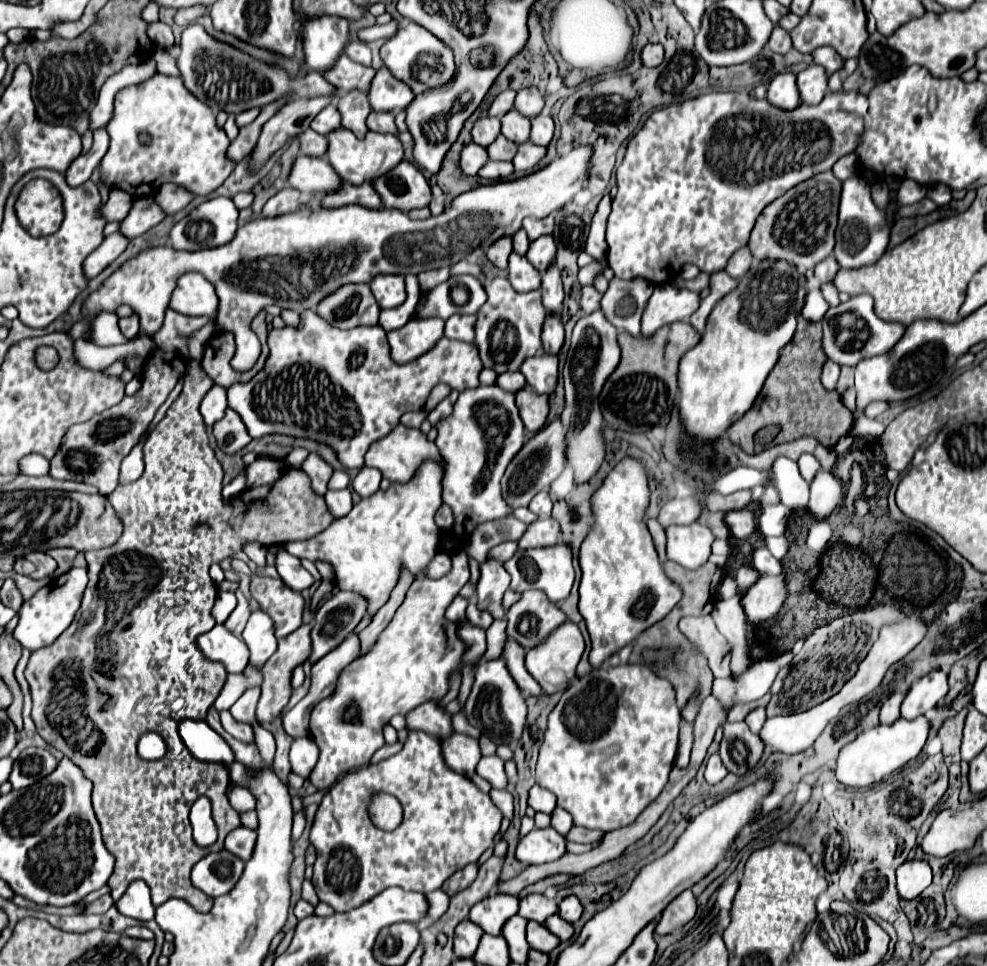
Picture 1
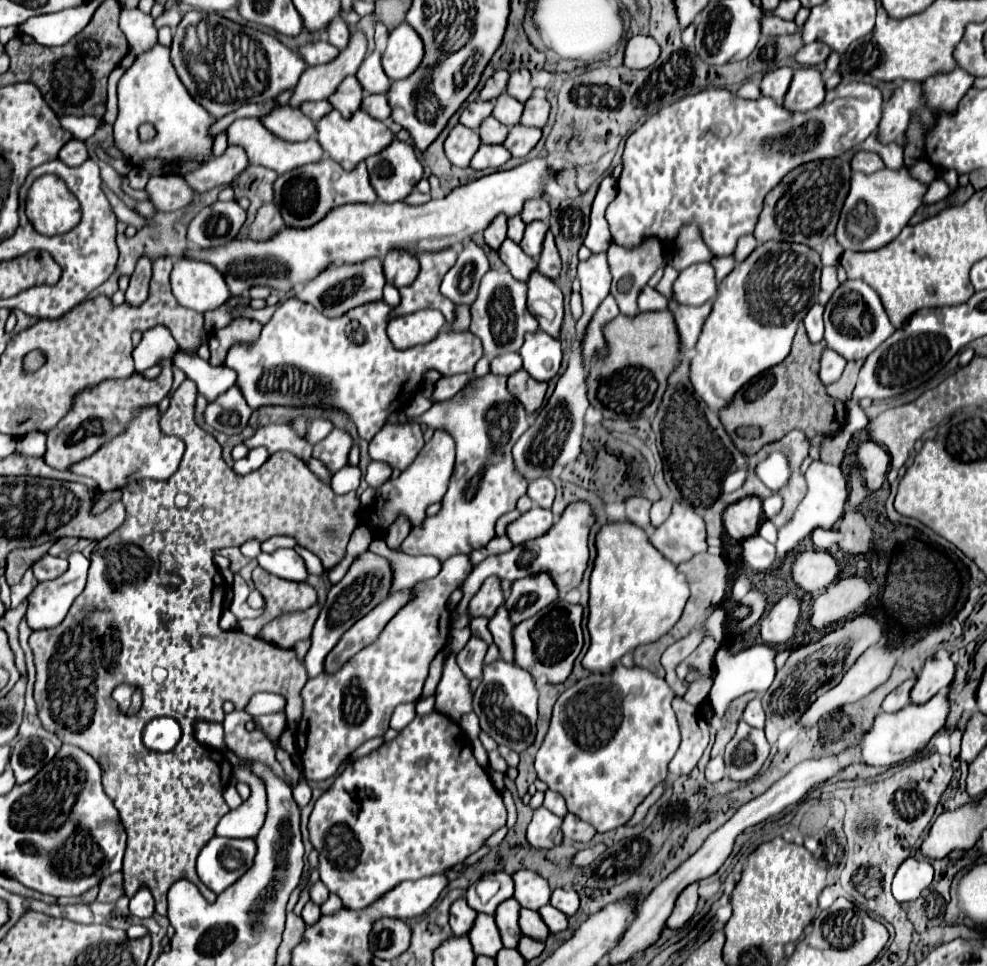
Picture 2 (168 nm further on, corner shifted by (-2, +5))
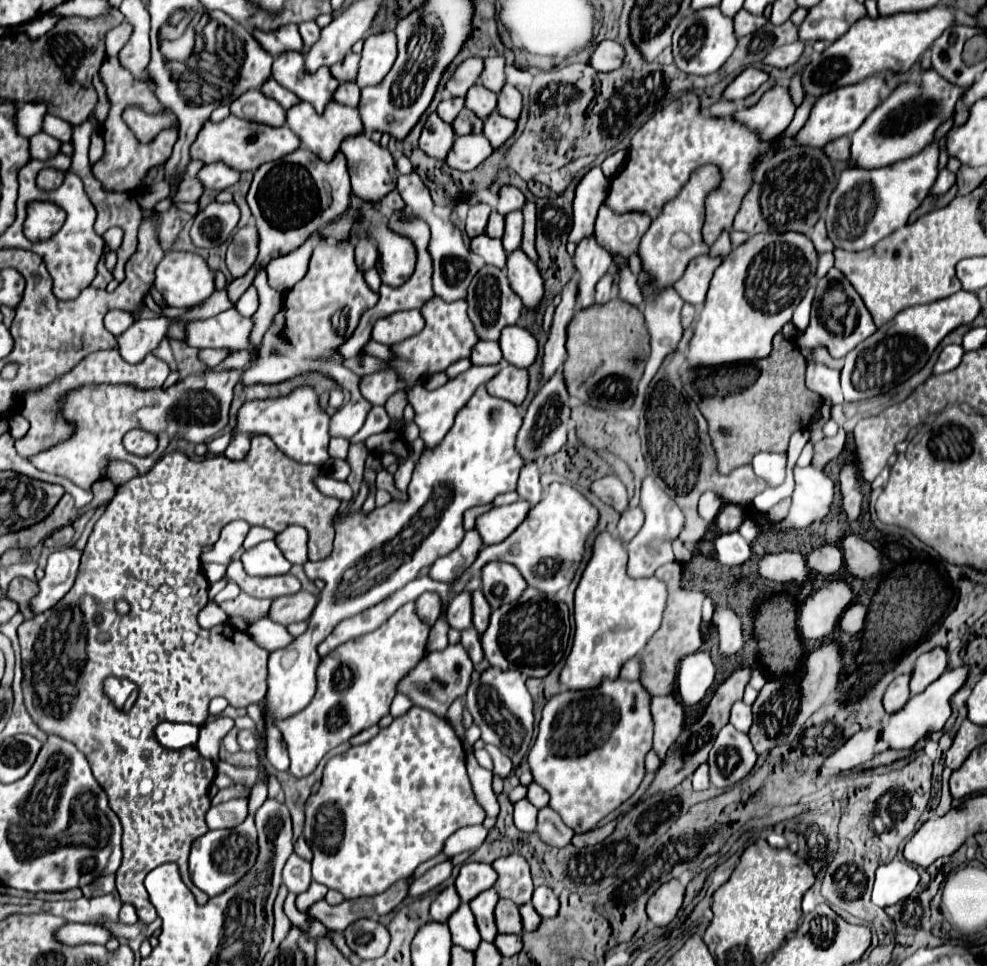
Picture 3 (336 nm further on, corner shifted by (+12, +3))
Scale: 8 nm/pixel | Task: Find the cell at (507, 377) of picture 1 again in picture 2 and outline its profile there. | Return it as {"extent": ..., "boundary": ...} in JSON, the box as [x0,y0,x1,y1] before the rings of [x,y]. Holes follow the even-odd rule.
{"extent":[491,352,523,376],"boundary":[[[509,352],[505,356],[497,356],[491,360],[491,372],[493,374],[503,374],[509,376],[511,372],[517,372],[523,366],[521,356],[517,352]]]}

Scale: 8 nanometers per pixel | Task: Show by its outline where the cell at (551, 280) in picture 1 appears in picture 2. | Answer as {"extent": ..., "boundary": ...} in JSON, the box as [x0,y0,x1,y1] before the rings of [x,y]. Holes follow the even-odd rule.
{"extent":[537,230,561,280],"boundary":[[[547,230],[547,236],[545,236],[545,240],[543,240],[543,252],[541,252],[541,256],[539,256],[537,268],[539,268],[539,272],[551,276],[551,280],[557,280],[557,278],[559,278],[561,258],[559,258],[559,252],[557,252],[557,248],[555,248],[551,230]]]}

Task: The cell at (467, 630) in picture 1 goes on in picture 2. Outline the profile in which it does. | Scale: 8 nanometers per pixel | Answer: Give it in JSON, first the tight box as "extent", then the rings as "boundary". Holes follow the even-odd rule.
{"extent":[457,638,487,680],"boundary":[[[471,638],[465,644],[465,648],[457,654],[457,664],[469,680],[483,676],[485,652],[487,652],[487,644],[481,638]]]}

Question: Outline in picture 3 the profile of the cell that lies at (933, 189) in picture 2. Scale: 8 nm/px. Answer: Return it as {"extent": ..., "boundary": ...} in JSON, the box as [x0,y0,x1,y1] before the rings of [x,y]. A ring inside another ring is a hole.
{"extent":[929,168,955,196],"boundary":[[[947,168],[945,170],[941,170],[939,172],[939,176],[937,176],[937,182],[933,184],[933,190],[929,192],[931,196],[939,196],[939,194],[945,194],[951,186],[953,186],[953,182],[955,182],[955,174],[951,174]]]}

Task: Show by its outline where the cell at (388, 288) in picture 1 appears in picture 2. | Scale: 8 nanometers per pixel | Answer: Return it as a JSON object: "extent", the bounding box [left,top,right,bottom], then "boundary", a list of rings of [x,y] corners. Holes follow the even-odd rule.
{"extent":[383,248,419,288],"boundary":[[[395,248],[385,256],[383,270],[385,270],[387,282],[391,282],[395,288],[403,288],[417,278],[419,260],[417,260],[417,256]]]}

